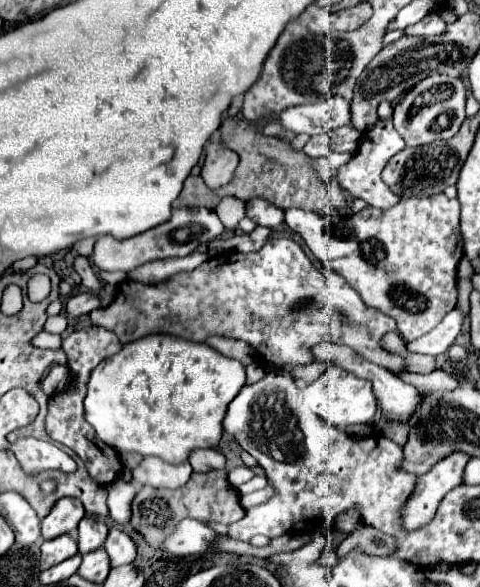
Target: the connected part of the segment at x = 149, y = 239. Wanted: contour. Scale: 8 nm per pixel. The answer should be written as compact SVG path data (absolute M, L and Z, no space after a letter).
M174 208L172 218L156 228L150 228L138 236L132 236L128 240L114 240L112 236L102 236L94 244L92 262L106 272L132 272L134 268L152 262L152 260L166 260L166 258L180 258L188 256L190 252L198 250L198 246L204 246L212 240L216 240L224 232L222 222L218 220L214 210L206 208Z

